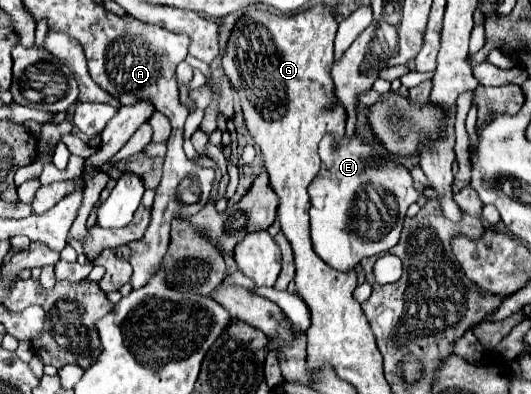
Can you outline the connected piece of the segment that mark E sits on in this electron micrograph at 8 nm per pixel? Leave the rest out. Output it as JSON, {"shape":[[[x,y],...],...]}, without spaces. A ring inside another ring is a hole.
{"shape":[[[325,136],[319,144],[319,156],[321,156],[321,170],[315,176],[315,180],[309,186],[309,196],[311,196],[311,242],[313,242],[313,250],[315,254],[327,262],[329,266],[333,266],[335,270],[341,272],[349,272],[353,270],[365,256],[375,256],[375,254],[383,254],[389,252],[397,242],[399,242],[399,234],[401,234],[401,226],[403,226],[403,218],[407,208],[419,200],[419,196],[423,192],[415,190],[413,186],[413,178],[409,174],[409,170],[399,164],[389,160],[391,170],[381,170],[385,168],[385,164],[379,164],[375,160],[375,142],[367,142],[361,140],[359,136],[343,136],[339,142],[333,136]],[[367,184],[373,184],[375,188],[383,188],[385,192],[391,192],[397,198],[399,204],[399,214],[397,214],[397,222],[391,228],[391,232],[387,232],[385,236],[381,236],[379,240],[363,240],[359,236],[355,236],[351,232],[351,208],[353,208],[353,200],[357,196],[357,192],[361,192]]]}

